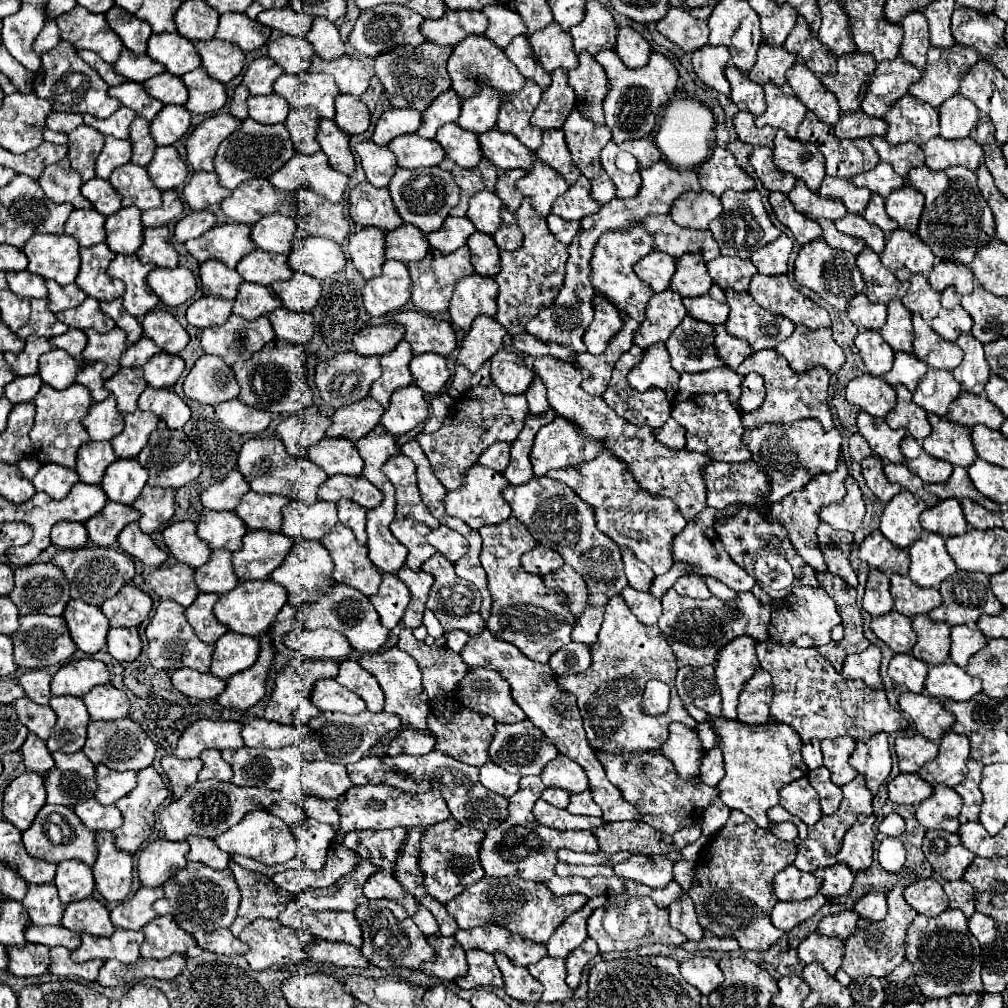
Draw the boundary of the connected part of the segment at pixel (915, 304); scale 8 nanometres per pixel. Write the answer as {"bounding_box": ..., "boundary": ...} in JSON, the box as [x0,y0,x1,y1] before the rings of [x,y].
{"bounding_box":[895,269,941,321],"boundary":[[[899,269],[895,275],[911,283],[907,295],[901,299],[905,309],[909,309],[911,313],[919,313],[923,321],[931,321],[939,313],[941,305],[939,305],[939,293],[931,289],[927,277],[919,273],[917,275],[907,273],[907,269]]]}

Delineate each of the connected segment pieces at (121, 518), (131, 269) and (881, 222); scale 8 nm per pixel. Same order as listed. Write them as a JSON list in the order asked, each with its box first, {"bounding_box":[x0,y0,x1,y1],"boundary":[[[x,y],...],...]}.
[{"bounding_box":[85,503,141,547],"boundary":[[[107,503],[101,513],[91,517],[85,527],[89,531],[89,539],[99,547],[111,547],[117,541],[121,529],[133,521],[139,521],[141,513],[129,505]]]},{"bounding_box":[107,255,159,317],"boundary":[[[117,255],[109,263],[107,275],[125,283],[123,305],[133,317],[143,317],[159,303],[159,297],[155,297],[147,285],[147,275],[151,269],[155,269],[155,265],[139,263],[137,255]]]},{"bounding_box":[863,195,897,233],"boundary":[[[873,195],[873,197],[871,197],[867,209],[863,211],[863,217],[865,217],[869,223],[881,227],[885,233],[891,233],[891,231],[897,229],[895,221],[893,221],[891,217],[887,217],[885,205],[883,205],[883,197],[879,197],[879,195]]]}]

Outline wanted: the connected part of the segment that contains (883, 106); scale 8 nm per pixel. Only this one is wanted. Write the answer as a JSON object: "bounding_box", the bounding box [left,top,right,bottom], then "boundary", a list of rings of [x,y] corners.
{"bounding_box":[861,57,919,119],"boundary":[[[901,57],[895,61],[879,63],[869,81],[865,99],[861,101],[861,111],[869,117],[881,119],[895,105],[895,101],[899,101],[919,79],[919,69],[907,65]]]}

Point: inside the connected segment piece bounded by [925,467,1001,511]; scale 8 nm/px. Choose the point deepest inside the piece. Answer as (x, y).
(958, 486)

